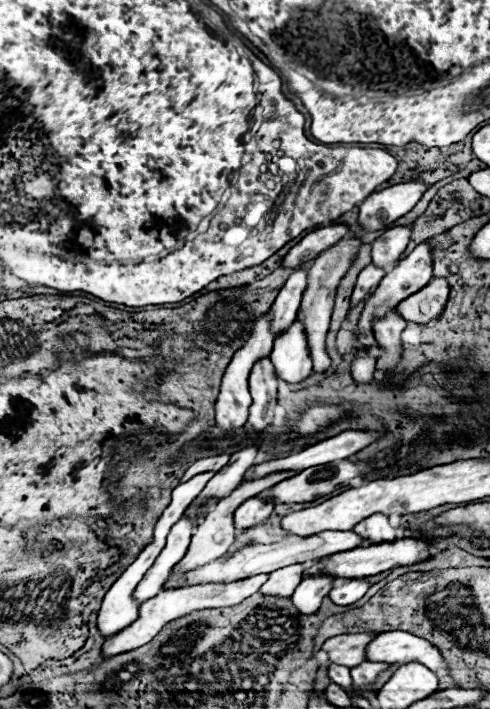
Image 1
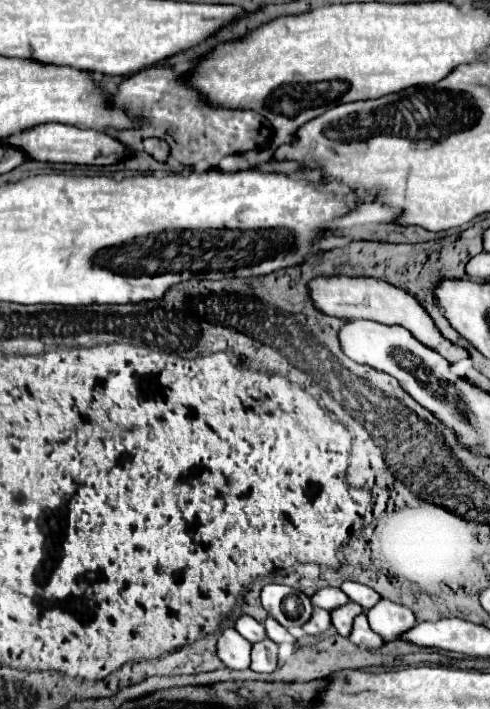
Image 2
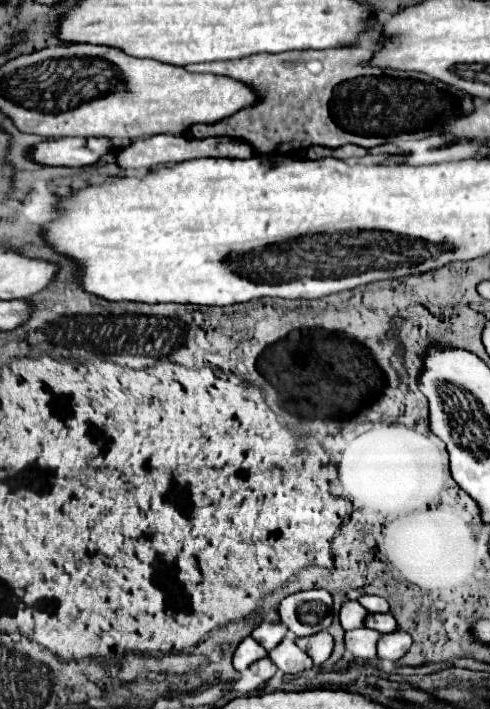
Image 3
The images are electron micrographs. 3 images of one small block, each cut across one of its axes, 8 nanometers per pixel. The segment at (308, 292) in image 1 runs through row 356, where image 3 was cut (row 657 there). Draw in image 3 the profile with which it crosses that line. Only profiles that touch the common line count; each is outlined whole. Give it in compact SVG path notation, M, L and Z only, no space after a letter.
M326 630L318 632L318 634L312 634L312 636L306 636L306 638L296 638L294 642L304 652L308 652L308 656L314 660L316 666L326 662L332 654L332 648L334 648L334 638Z

